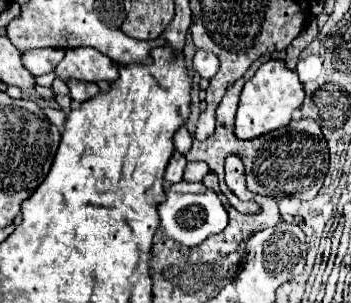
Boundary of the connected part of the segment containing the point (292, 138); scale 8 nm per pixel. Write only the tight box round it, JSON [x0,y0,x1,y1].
[187,54,329,202]

